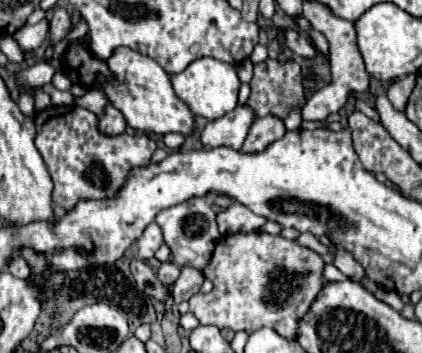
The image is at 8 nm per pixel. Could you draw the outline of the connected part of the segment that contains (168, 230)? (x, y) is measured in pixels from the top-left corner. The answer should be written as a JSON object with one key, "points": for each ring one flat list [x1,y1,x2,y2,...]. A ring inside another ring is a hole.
{"points":[[192,197,180,205,168,207,156,215,156,223,160,225,164,233,166,245,172,249,174,263,178,265,192,265,196,269,204,269,210,261,210,255,214,251,216,241,220,239,218,227,216,227,216,213,206,203,204,197]]}

